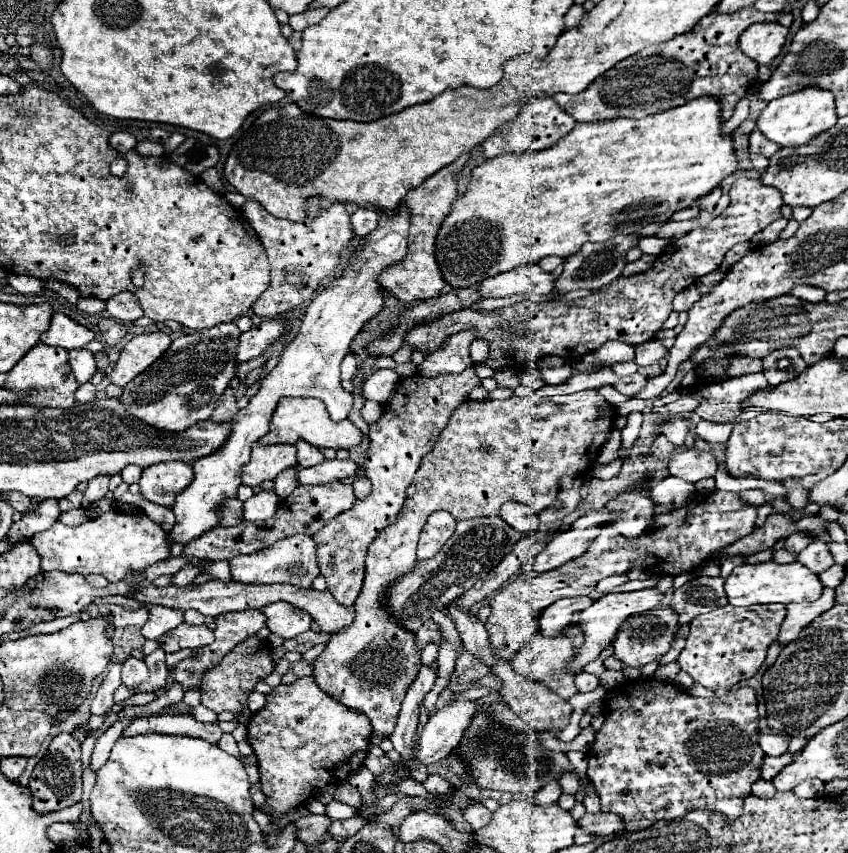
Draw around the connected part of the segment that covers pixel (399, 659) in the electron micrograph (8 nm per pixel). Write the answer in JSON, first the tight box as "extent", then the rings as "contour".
{"extent":[314,389,614,737],"contour":[[[586,389],[572,395],[555,395],[540,397],[532,392],[526,397],[513,396],[506,401],[472,401],[466,399],[462,405],[458,405],[452,415],[446,429],[440,433],[438,443],[434,443],[434,449],[422,459],[422,465],[418,467],[414,475],[414,487],[416,493],[404,501],[402,511],[398,513],[398,519],[388,525],[368,547],[366,555],[366,577],[364,587],[354,603],[356,619],[346,629],[332,635],[330,643],[322,651],[320,657],[314,661],[314,679],[318,685],[336,701],[342,705],[348,705],[350,709],[364,711],[372,725],[374,733],[380,737],[390,737],[396,727],[400,703],[406,697],[408,687],[418,677],[418,671],[422,667],[416,635],[410,633],[406,627],[402,627],[396,617],[392,615],[388,607],[388,589],[406,573],[410,573],[416,565],[416,543],[418,535],[434,511],[450,509],[452,517],[456,521],[462,519],[476,519],[476,517],[490,517],[498,515],[500,507],[506,501],[520,501],[532,507],[536,513],[550,507],[558,499],[560,491],[560,477],[580,477],[588,473],[596,465],[598,449],[608,441],[612,423],[614,423],[614,411],[610,411],[612,405],[596,391]]]}

